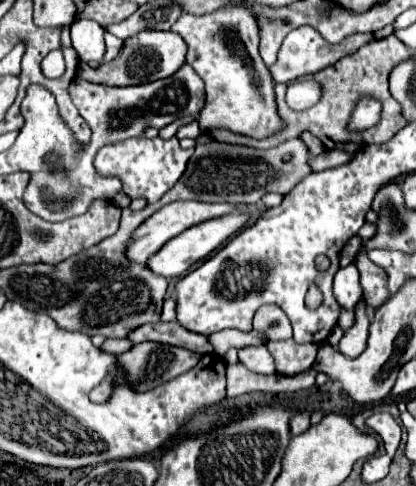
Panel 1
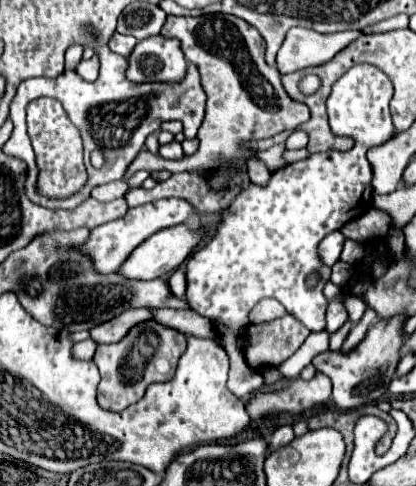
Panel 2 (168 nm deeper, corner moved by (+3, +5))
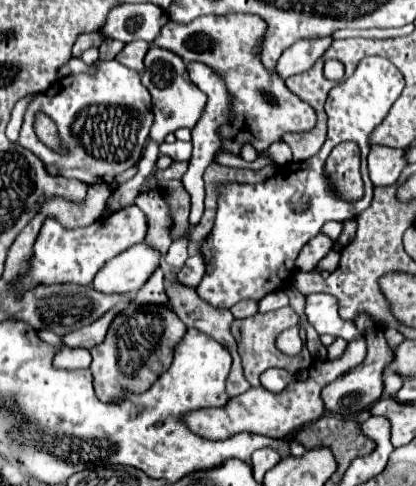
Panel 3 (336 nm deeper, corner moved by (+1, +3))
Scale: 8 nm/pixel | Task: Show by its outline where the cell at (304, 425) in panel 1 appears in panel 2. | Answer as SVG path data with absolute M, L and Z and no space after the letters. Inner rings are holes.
M289 425L279 427L279 429L269 437L269 441L267 441L267 447L269 447L269 451L267 451L267 453L273 453L275 449L289 445L289 443L293 441L293 437L295 437L295 435L293 435L293 429L291 429Z

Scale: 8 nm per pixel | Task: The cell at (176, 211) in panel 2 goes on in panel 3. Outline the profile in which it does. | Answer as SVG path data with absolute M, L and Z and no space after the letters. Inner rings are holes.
M135 205L119 209L109 217L101 217L91 227L83 229L63 229L55 219L47 219L33 247L35 255L31 259L31 271L27 277L19 281L19 287L29 289L37 283L91 285L91 279L95 279L101 267L115 255L129 249L131 245L141 243L147 235L147 229L149 229L147 215Z

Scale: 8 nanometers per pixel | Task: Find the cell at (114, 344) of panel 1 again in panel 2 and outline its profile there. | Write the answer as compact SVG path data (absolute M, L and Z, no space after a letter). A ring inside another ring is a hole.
M85 339L85 341L81 341L81 343L75 343L75 345L73 345L73 357L89 361L89 359L93 357L95 349L97 349L97 343L95 343L93 339Z

